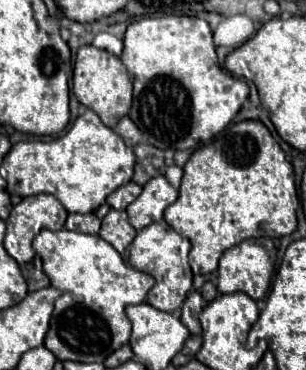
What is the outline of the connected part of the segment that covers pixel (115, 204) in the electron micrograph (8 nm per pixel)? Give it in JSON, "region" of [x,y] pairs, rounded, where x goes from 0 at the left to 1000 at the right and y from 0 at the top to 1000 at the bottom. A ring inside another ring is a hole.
{"region":[[[425,489],[425,495],[386,505],[373,522],[359,522],[353,538],[346,538],[346,549],[366,565],[412,565],[458,527],[458,516],[464,516],[464,505],[451,495],[438,495],[438,489]]]}

